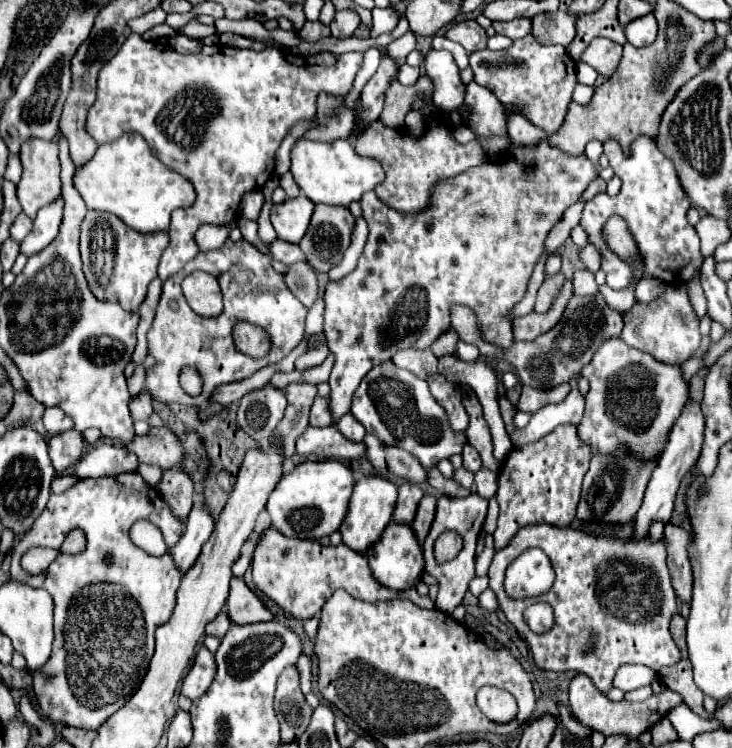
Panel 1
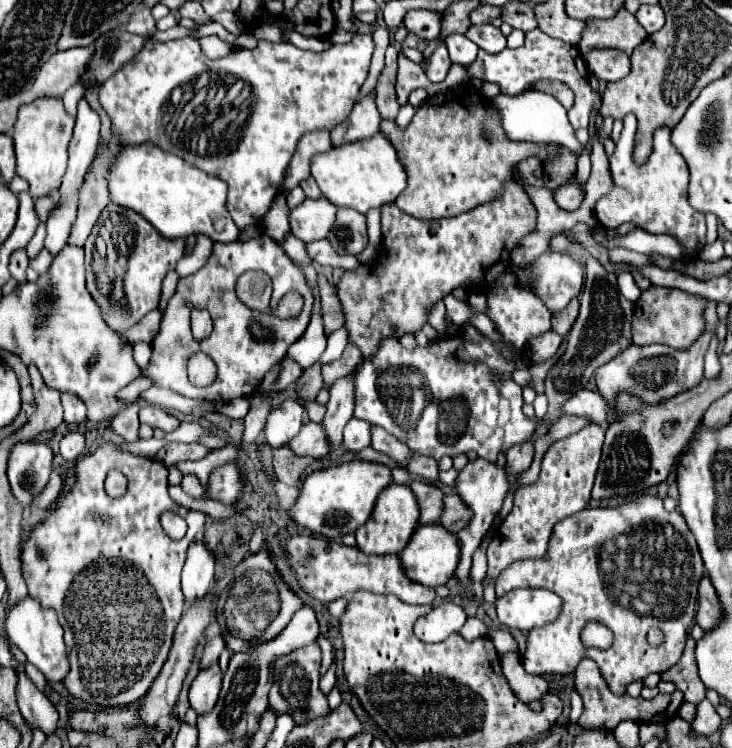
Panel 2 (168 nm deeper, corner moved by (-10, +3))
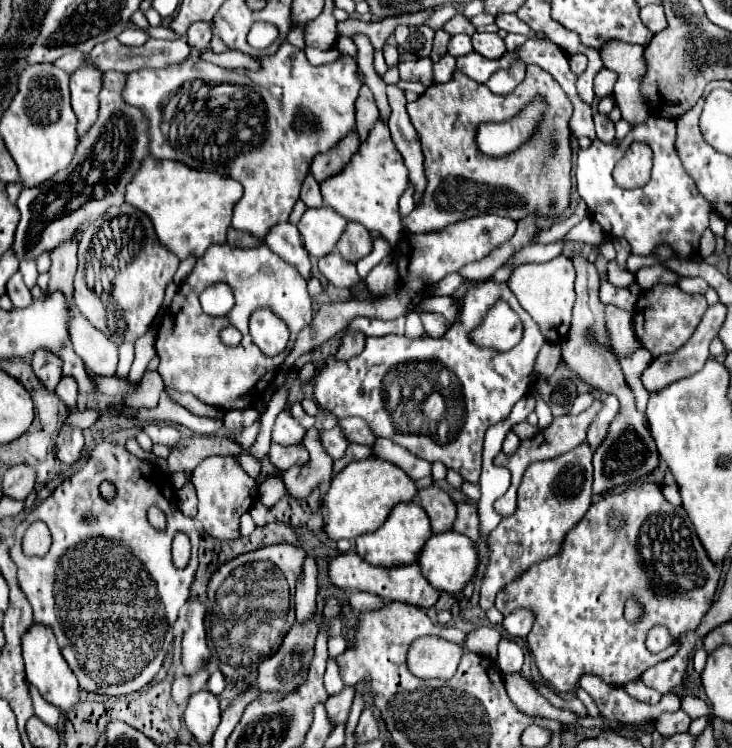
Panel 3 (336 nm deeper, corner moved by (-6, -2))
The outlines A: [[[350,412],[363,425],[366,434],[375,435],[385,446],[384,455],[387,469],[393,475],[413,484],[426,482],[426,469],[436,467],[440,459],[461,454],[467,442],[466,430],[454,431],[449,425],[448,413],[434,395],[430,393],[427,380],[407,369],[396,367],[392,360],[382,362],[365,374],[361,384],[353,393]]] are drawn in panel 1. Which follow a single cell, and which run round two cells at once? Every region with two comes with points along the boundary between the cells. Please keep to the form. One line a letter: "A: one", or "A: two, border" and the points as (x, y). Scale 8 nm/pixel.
A: two, border (386, 446), (397, 446), (410, 452), (425, 469)

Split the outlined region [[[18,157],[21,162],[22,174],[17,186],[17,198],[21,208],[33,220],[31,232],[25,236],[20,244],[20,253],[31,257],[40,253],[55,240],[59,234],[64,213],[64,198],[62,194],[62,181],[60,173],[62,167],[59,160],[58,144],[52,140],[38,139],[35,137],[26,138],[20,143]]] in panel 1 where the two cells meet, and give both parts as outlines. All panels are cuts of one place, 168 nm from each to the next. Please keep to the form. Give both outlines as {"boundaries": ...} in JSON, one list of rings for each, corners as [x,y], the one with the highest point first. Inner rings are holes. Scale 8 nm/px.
{"boundaries":[[[[26,138],[20,143],[18,157],[21,162],[22,174],[19,183],[16,184],[17,198],[25,216],[32,220],[41,208],[45,208],[45,205],[49,205],[49,202],[55,201],[62,194],[60,178],[62,167],[59,160],[58,144],[53,143],[52,140]]],[[[61,195],[55,201],[49,202],[49,205],[45,205],[45,208],[41,208],[36,217],[32,219],[31,232],[25,236],[20,244],[20,253],[31,257],[50,245],[59,234],[63,213],[64,198]]]]}

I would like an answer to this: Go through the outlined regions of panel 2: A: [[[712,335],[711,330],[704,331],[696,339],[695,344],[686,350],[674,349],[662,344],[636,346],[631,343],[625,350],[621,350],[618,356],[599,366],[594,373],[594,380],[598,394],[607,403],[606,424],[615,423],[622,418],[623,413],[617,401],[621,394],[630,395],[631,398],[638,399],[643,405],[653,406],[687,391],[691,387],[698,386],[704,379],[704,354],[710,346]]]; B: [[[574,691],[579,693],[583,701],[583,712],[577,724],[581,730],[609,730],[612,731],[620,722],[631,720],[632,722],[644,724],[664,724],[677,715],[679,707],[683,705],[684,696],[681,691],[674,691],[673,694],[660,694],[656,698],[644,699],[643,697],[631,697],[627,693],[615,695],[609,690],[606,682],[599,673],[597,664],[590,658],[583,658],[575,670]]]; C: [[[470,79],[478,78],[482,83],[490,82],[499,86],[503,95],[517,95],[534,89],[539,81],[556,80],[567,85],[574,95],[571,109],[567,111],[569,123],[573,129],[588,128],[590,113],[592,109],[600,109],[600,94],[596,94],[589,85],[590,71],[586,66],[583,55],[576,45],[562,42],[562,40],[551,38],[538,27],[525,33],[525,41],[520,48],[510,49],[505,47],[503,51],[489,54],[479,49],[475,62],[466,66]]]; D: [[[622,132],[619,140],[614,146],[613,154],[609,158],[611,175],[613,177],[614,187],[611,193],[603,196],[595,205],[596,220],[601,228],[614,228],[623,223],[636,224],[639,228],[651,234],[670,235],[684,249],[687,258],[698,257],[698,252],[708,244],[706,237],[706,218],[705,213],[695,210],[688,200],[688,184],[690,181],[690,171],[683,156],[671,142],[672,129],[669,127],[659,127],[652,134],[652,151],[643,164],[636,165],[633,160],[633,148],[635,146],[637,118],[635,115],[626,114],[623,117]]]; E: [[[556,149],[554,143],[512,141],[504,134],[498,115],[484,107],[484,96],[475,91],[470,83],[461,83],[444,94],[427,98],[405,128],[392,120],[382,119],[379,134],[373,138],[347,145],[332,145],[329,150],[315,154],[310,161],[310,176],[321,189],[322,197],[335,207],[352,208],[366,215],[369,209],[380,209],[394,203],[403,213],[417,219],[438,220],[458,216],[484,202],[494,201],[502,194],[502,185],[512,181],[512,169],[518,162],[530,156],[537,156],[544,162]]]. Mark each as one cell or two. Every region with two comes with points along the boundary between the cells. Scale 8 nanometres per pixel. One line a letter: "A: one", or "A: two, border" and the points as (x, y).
A: one
B: one
C: one
D: one
E: two, border (379, 131), (394, 148), (406, 176), (406, 186), (394, 202)

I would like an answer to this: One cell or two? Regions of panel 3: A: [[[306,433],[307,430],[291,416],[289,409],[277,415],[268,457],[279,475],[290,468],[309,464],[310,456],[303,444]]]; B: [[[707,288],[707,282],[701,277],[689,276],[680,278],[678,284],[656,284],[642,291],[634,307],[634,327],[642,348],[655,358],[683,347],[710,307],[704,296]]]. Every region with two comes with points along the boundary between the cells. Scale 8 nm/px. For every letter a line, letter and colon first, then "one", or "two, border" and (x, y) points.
A: two, border (272, 442), (284, 445), (298, 445), (302, 443)
B: two, border (678, 284), (684, 291), (703, 294)

